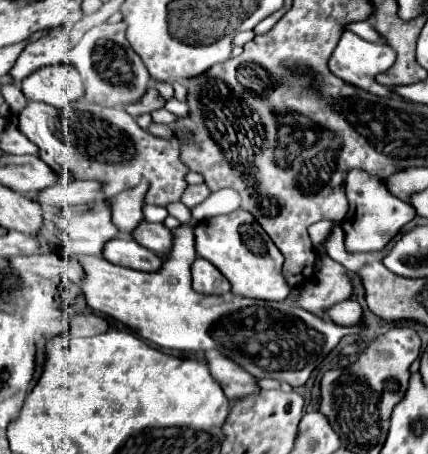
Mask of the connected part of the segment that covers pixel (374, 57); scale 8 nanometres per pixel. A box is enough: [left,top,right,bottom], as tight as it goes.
[329,31,395,97]

